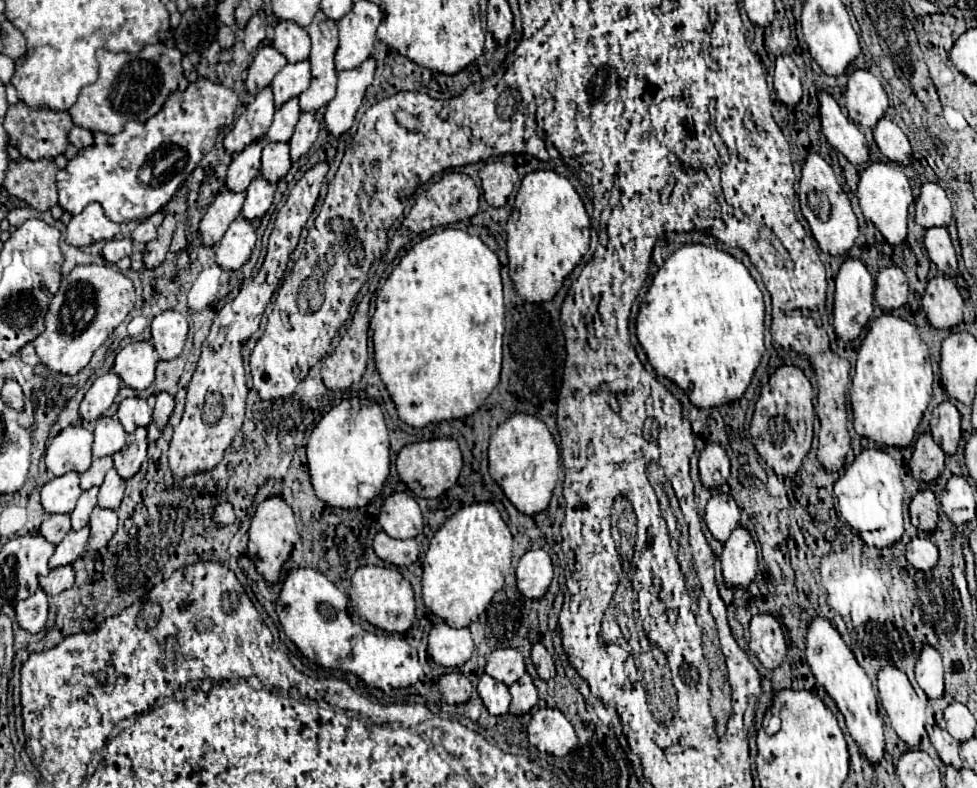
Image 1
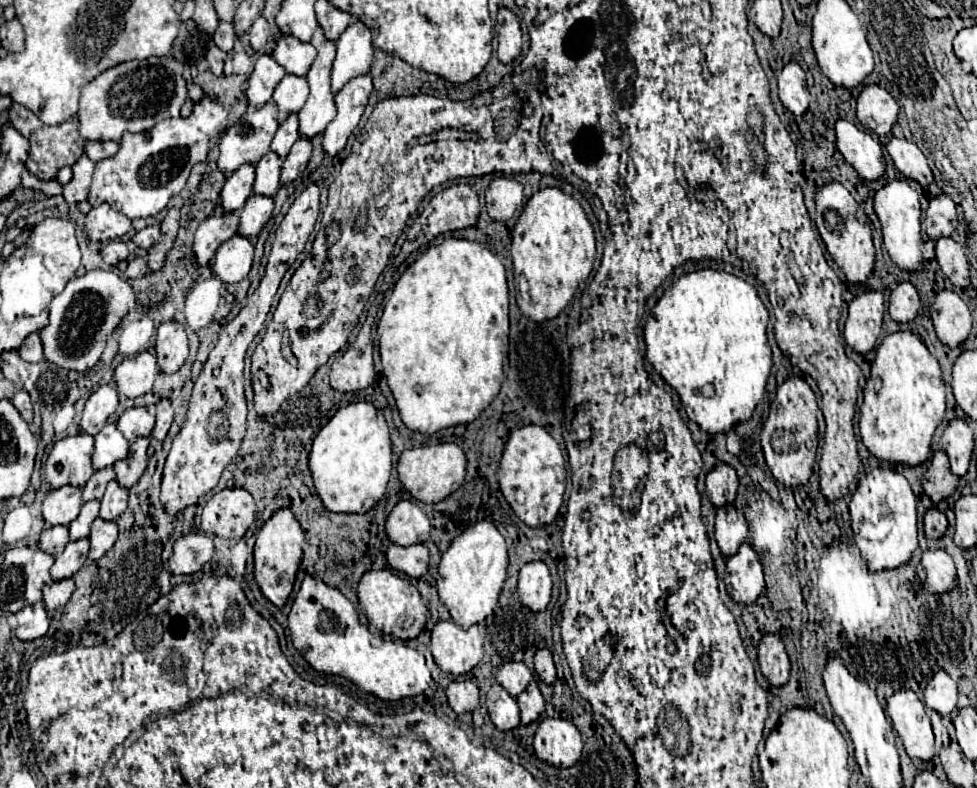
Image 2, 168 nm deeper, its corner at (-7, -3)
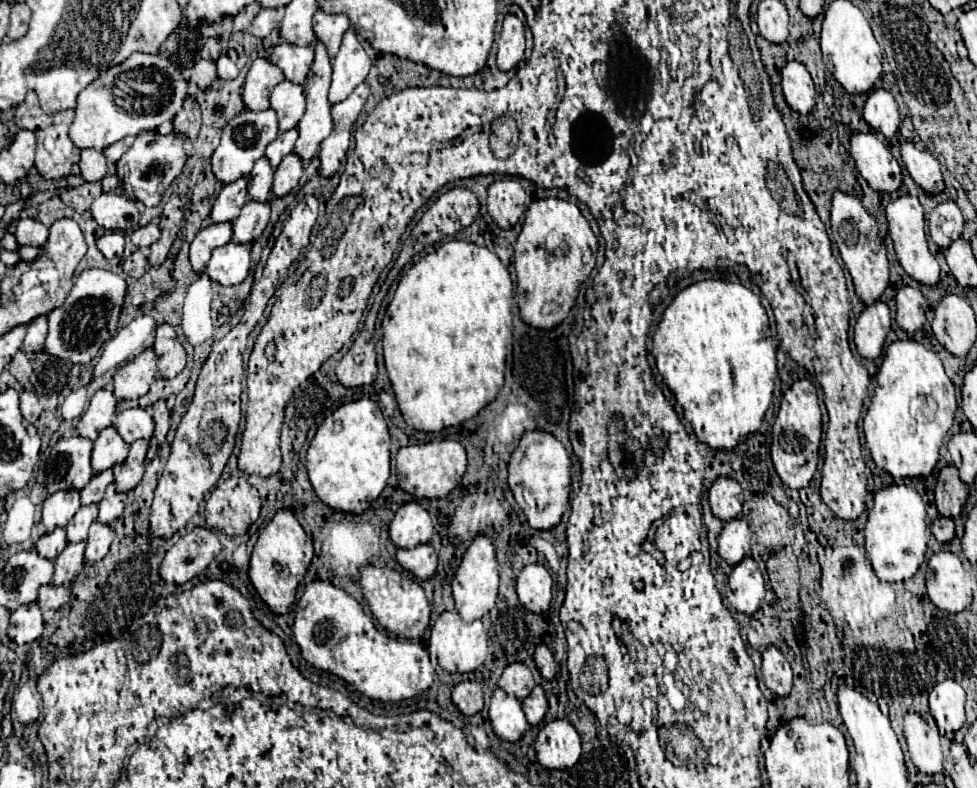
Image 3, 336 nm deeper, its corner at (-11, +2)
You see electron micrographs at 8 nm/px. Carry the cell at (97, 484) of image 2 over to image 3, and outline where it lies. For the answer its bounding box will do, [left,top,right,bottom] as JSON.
[80,469,114,505]

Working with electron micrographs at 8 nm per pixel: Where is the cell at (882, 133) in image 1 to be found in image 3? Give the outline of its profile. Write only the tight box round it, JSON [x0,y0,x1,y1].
[900,143,944,193]

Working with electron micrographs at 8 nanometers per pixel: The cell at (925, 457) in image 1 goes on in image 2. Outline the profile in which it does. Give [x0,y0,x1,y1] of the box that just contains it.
[922,452,958,502]

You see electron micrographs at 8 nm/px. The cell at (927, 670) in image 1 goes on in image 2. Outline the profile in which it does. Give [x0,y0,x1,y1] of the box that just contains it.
[924,672,958,716]

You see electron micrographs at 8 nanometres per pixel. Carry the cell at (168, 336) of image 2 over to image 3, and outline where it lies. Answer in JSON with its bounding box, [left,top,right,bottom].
[154,323,186,379]

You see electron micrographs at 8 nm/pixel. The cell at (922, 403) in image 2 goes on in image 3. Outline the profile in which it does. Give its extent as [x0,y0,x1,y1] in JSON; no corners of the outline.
[864,341,958,479]

